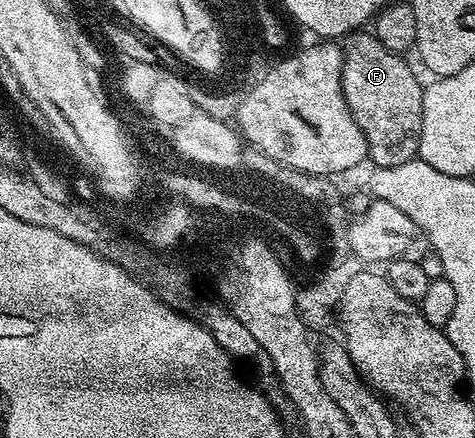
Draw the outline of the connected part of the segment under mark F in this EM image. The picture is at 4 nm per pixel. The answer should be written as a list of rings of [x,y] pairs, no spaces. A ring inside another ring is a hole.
[[[353,31],[343,38],[344,62],[342,63],[342,95],[354,123],[362,131],[368,148],[367,160],[373,161],[377,170],[382,167],[398,167],[409,164],[419,154],[420,136],[422,135],[422,99],[424,85],[416,78],[416,73],[404,62],[399,53],[390,51],[378,43],[375,32]]]

